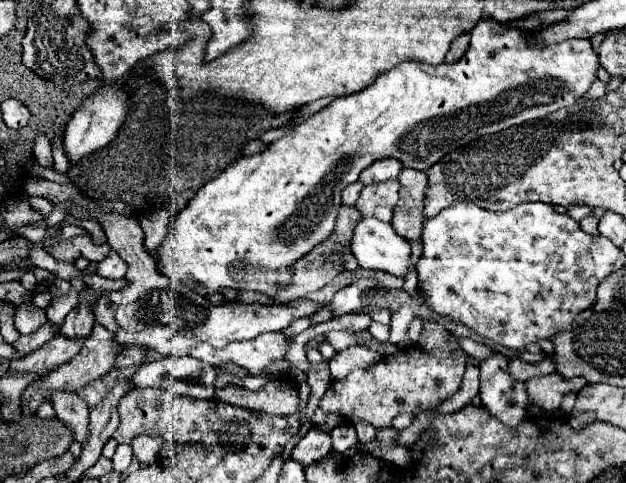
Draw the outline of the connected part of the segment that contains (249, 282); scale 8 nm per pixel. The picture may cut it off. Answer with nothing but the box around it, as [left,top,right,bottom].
[161,18,599,296]

